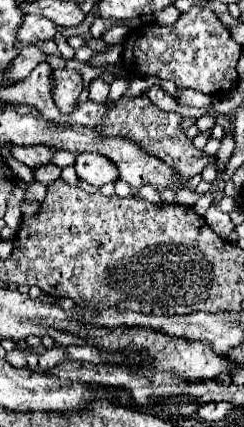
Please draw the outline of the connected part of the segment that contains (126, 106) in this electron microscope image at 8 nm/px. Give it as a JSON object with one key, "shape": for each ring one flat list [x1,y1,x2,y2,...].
{"shape":[[146,95,122,97,122,99,110,103,108,107,110,109,104,115,100,131,106,137,126,137,126,139,130,139,132,143,142,147,142,151,146,151,148,155,154,155,154,157,162,159,166,165,174,167,178,171,178,177,188,181,194,175,200,175,202,169,208,163,218,163,216,155,208,155,206,151,196,149,192,145,192,139,188,139,186,133,182,131,182,123,180,123,182,117,160,111,156,105,152,105,152,101]]}

